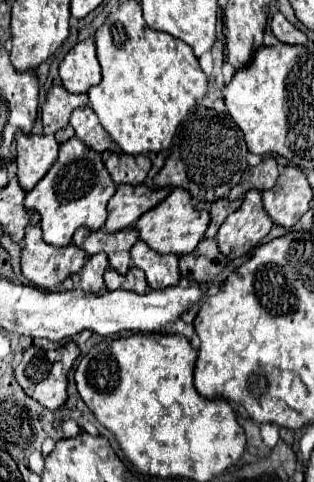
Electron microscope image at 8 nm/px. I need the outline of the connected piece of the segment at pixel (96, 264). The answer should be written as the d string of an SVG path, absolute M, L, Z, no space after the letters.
M99 252L95 256L89 256L85 268L79 274L73 274L73 288L93 292L93 294L105 294L107 286L103 282L103 274L109 268L109 260L105 258L105 252Z

